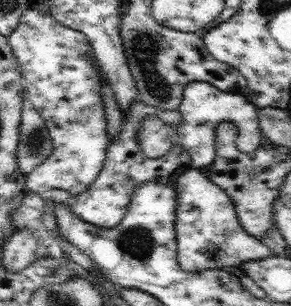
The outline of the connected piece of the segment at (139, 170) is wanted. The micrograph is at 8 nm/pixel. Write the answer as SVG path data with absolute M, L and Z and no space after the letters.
M135 100L129 116L127 114L123 116L123 130L121 130L119 138L109 142L107 157L97 180L70 200L71 210L79 218L83 218L85 222L99 226L99 228L113 228L126 215L129 202L131 202L131 194L135 192L137 186L141 186L145 182L175 184L181 174L193 168L190 155L183 146L173 146L168 152L165 152L164 157L157 159L157 161L146 159L146 155L142 152L139 141L137 141L137 136L139 136L143 120L155 116L158 116L167 126L179 126L179 122L181 122L179 109L159 110L155 106L147 106L145 102Z

